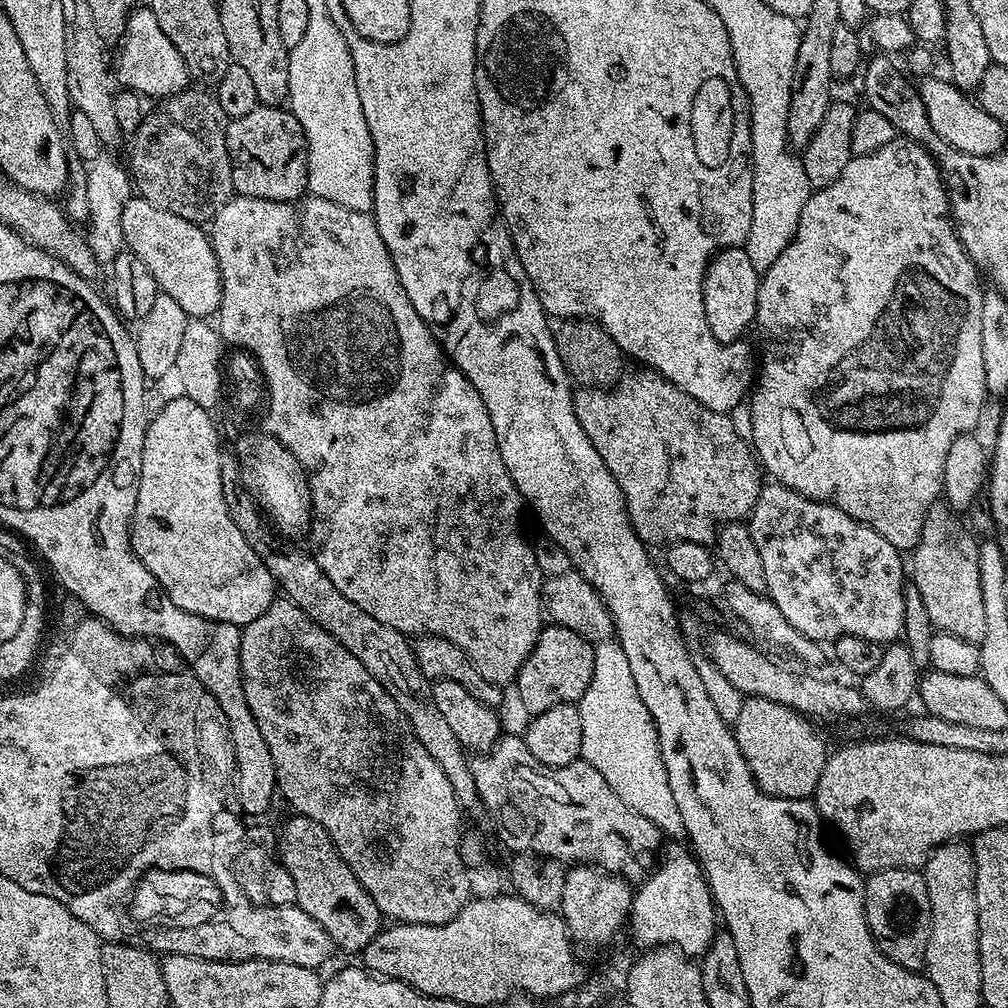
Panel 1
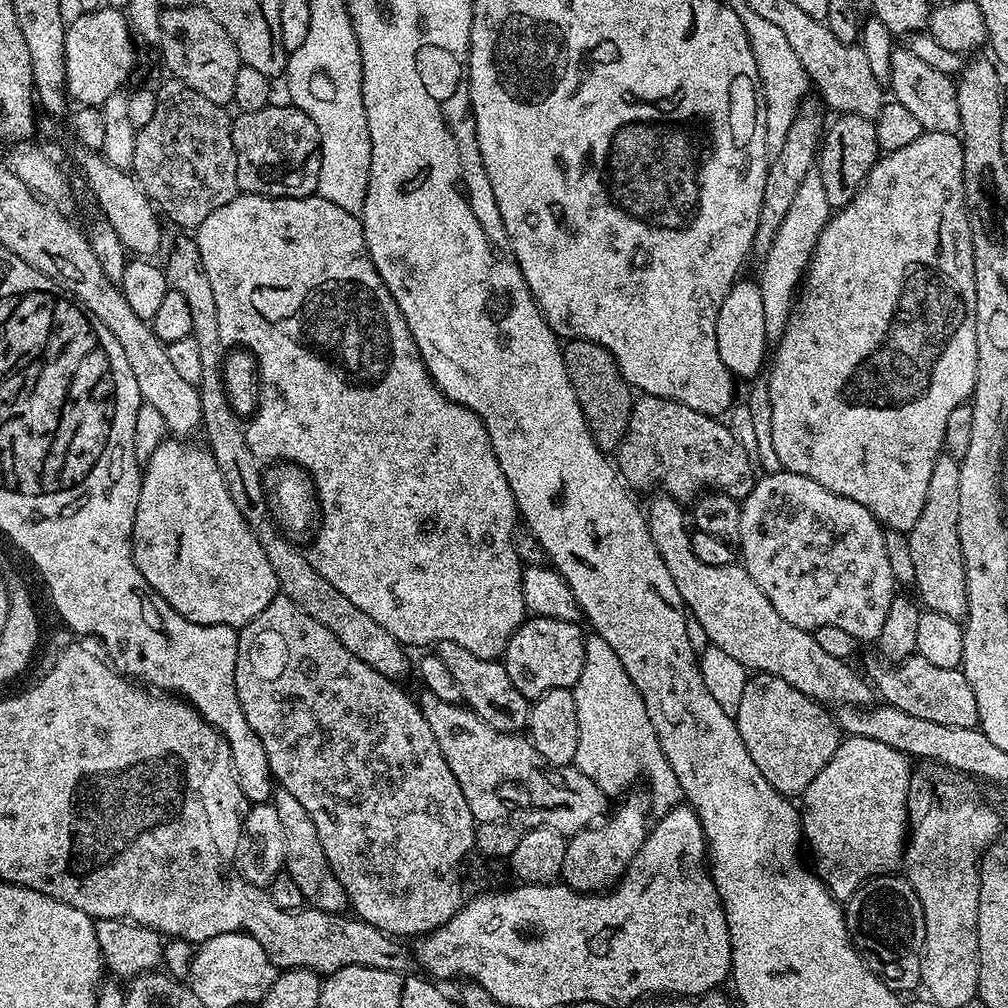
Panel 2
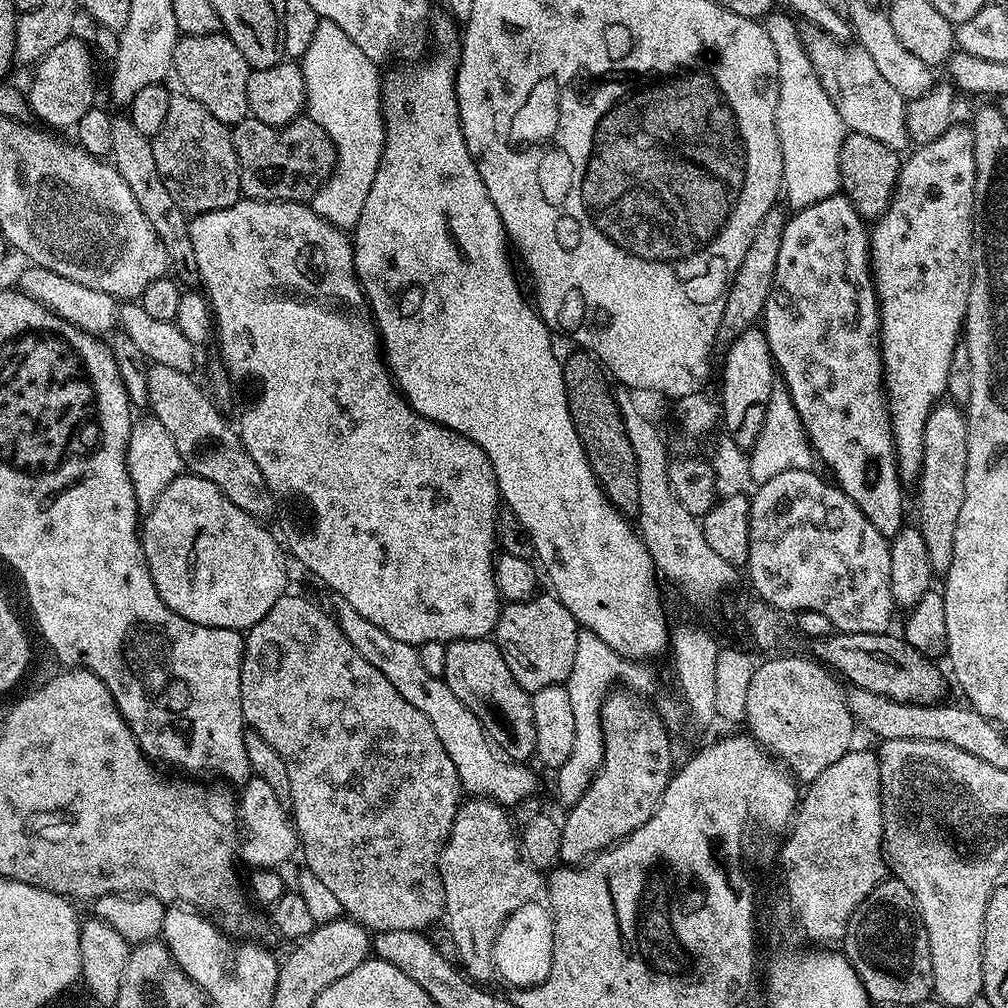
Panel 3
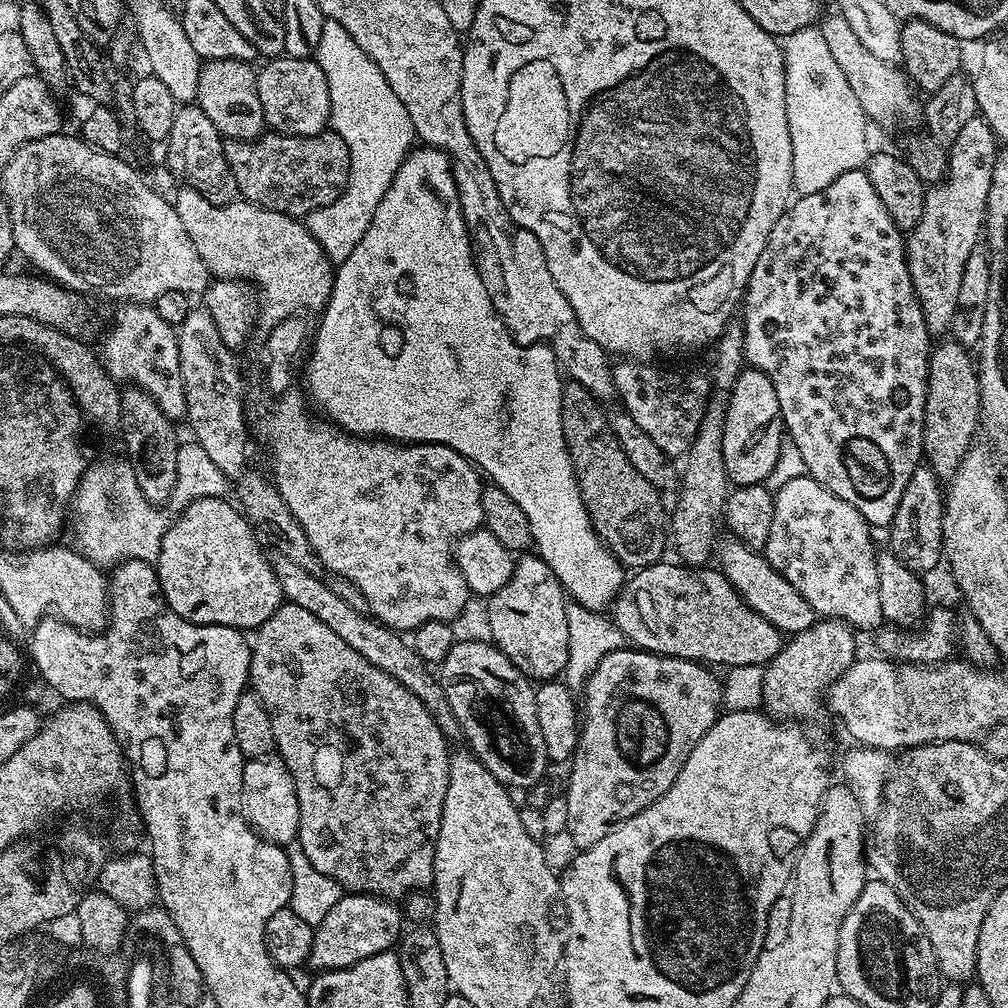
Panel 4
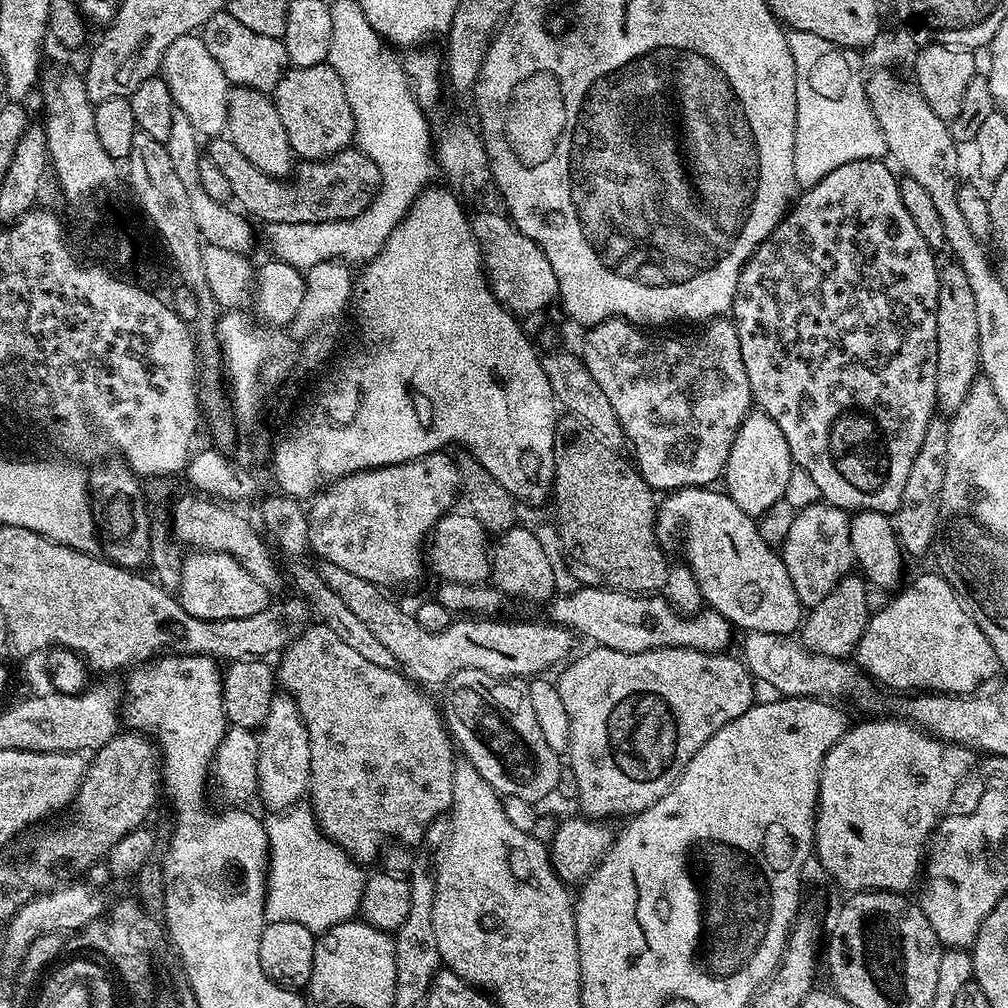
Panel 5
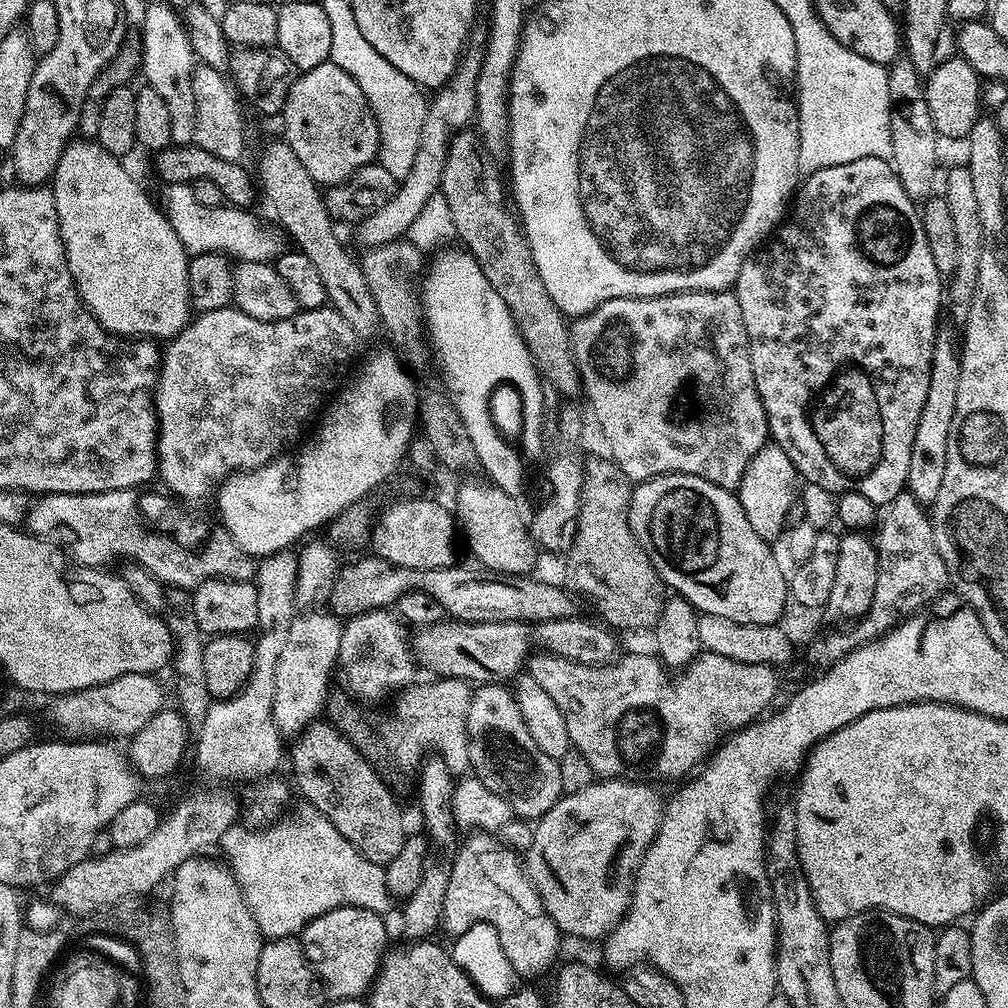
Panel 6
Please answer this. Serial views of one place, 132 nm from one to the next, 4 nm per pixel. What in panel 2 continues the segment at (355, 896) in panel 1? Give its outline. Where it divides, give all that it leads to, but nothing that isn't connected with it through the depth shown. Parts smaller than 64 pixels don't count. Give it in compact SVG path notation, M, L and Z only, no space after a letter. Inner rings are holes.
M285 788L275 789L274 803L285 835L284 872L294 878L298 890L302 890L307 907L333 914L343 913L349 907L348 895L346 890L342 890L342 882L334 878L332 867L326 862L326 854L322 854L322 842L318 842L318 829L314 827L310 814L306 814L298 798L294 798L294 794Z

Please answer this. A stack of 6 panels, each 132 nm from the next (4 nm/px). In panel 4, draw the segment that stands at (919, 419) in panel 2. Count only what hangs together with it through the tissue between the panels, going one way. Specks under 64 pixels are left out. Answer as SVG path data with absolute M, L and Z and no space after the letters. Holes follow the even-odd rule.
M977 114L970 118L950 146L946 179L925 191L922 218L918 226L907 233L908 269L924 311L926 326L933 334L947 333L951 329L967 258L982 240L997 151L996 135L983 116Z

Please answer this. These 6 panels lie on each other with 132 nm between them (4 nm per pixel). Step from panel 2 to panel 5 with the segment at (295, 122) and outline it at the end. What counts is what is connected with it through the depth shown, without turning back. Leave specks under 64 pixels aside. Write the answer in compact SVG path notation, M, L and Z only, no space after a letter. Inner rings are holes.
M212 138L207 141L207 144L207 159L212 161L212 164L222 172L226 182L230 184L232 200L241 209L244 207L243 211L253 221L264 220L265 225L278 222L334 222L352 218L363 210L379 188L378 168L374 166L374 162L370 162L365 152L355 146L344 148L341 152L326 156L322 160L306 160L297 163L294 168L296 180L292 180L293 178L277 178L262 174L256 166L250 166L250 162L246 162L246 158L242 158L242 154L238 154L238 150L226 138Z

